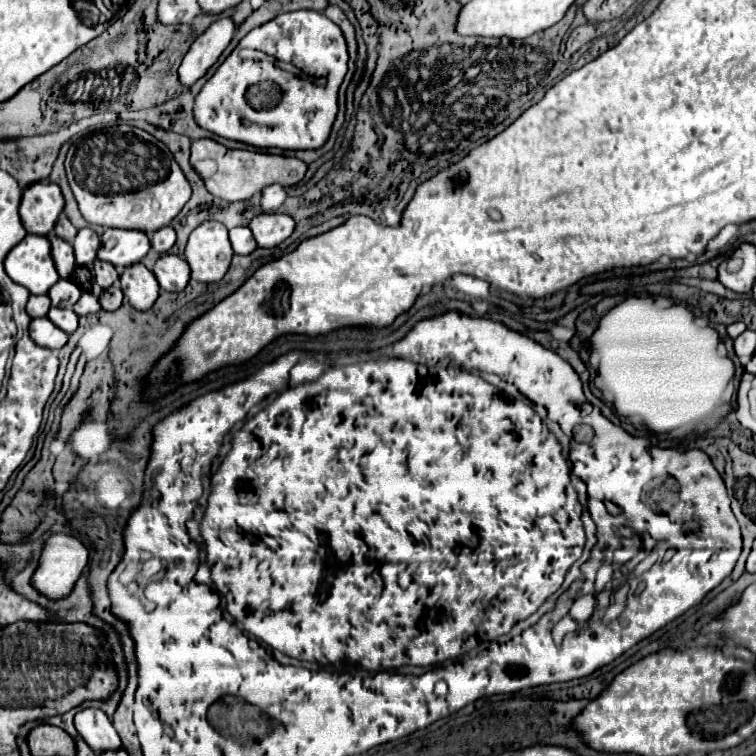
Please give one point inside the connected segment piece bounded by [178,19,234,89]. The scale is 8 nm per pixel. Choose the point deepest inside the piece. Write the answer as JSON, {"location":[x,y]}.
{"location":[204,52]}

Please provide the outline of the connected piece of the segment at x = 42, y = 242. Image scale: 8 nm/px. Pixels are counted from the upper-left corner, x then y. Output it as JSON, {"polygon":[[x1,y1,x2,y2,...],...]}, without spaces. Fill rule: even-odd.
{"polygon":[[26,235,4,259,8,277,26,287,34,295,44,295,60,279,52,255,50,241,40,235]]}

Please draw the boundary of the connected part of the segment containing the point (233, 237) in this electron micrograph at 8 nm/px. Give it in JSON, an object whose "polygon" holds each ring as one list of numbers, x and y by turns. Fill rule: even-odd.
{"polygon":[[248,227,230,229,230,241,232,241,234,253,238,253,238,255,248,255,256,249,256,241,254,241,252,231]]}

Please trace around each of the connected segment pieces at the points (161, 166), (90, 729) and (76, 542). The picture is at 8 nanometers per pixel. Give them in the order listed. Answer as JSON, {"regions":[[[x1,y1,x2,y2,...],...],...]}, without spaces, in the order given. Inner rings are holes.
{"regions":[[[130,125,94,131,72,143,66,155,66,175,78,209,88,223,140,229,148,235,170,225,192,195,168,147,154,135]],[[100,709,78,711,74,715,74,725,78,735,96,751,96,755,112,747,122,747,112,721]],[[52,533,42,545,38,567,32,575,32,587,50,601,64,599,72,593,82,571,88,567,88,561,90,561,90,551,84,547,84,543,78,537,72,537,68,533]]]}

